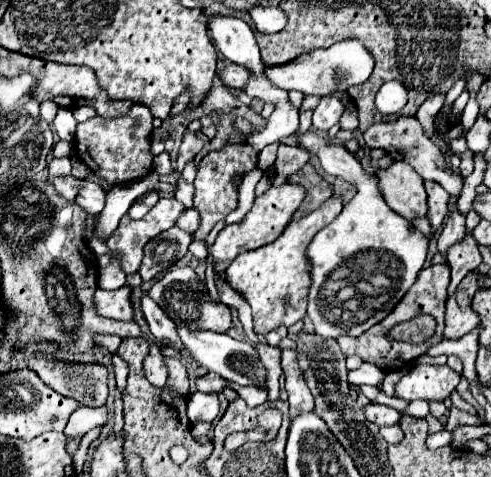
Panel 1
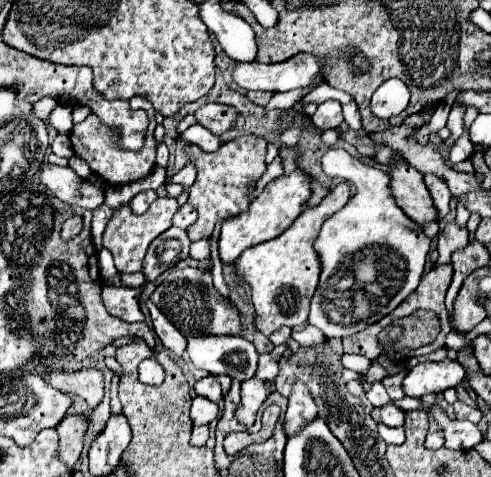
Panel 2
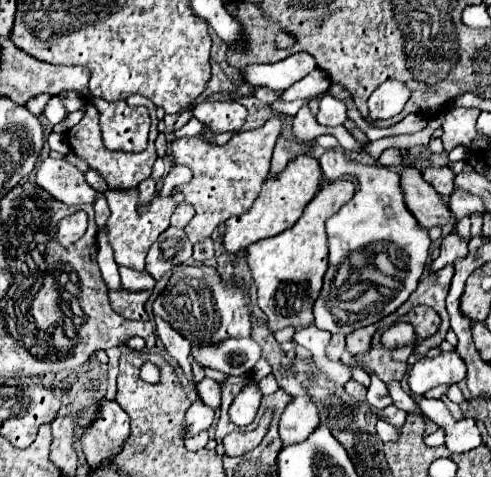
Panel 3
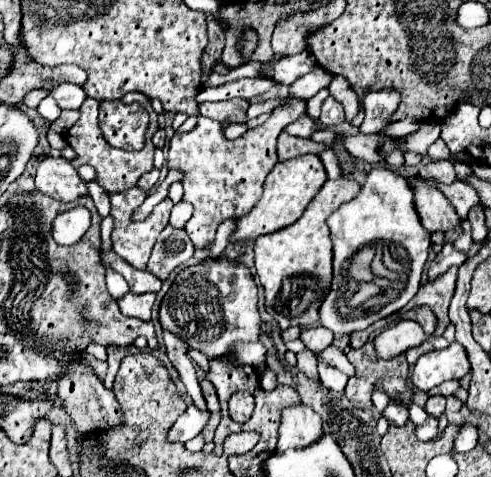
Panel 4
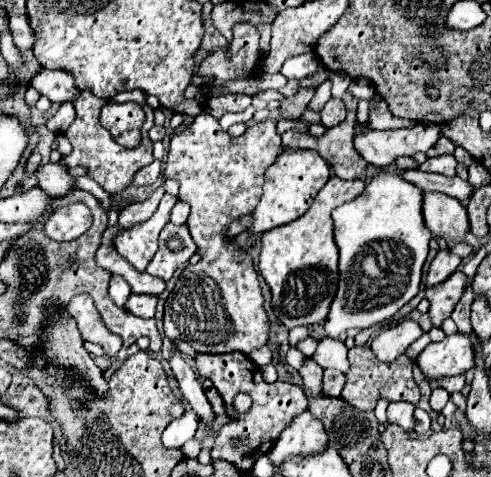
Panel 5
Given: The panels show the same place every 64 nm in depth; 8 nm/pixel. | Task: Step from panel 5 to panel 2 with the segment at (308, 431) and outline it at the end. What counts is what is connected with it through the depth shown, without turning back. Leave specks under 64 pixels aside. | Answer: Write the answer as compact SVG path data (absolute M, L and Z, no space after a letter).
M296 380L292 384L292 392L288 398L288 410L286 410L286 420L284 420L284 432L290 436L304 420L312 420L316 416L316 404L312 400L310 390L304 386L302 380Z

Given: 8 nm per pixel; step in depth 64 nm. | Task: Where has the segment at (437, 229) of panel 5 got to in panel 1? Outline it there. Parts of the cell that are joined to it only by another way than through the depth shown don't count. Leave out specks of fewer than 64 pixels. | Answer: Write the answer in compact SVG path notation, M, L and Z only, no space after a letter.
M392 162L384 170L376 170L378 188L386 200L386 204L398 212L400 216L424 218L426 212L426 192L424 180L420 174L404 162Z

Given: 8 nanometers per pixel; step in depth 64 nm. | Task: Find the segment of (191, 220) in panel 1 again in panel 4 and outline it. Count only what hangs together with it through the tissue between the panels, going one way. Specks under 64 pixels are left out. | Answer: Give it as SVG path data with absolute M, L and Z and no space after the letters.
M178 202L174 208L172 208L172 216L170 216L170 224L174 226L174 228L184 228L184 224L190 220L190 216L192 216L192 206L188 204L188 202Z

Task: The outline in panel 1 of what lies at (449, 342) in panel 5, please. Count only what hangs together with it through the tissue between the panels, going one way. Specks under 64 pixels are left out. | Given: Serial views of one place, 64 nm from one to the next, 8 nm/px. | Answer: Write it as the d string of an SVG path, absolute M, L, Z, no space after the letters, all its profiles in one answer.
M416 364L394 388L394 396L406 402L412 400L428 400L428 402L444 402L452 390L458 386L460 374L450 370L448 366L430 366Z

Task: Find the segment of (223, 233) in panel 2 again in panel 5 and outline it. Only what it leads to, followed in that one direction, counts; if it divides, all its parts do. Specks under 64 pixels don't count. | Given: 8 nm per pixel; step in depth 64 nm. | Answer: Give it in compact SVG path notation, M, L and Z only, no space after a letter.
M284 150L282 156L266 170L264 194L252 212L252 224L248 226L248 232L262 234L300 218L310 208L312 200L316 198L318 190L328 182L328 178L330 178L330 166L318 152Z

